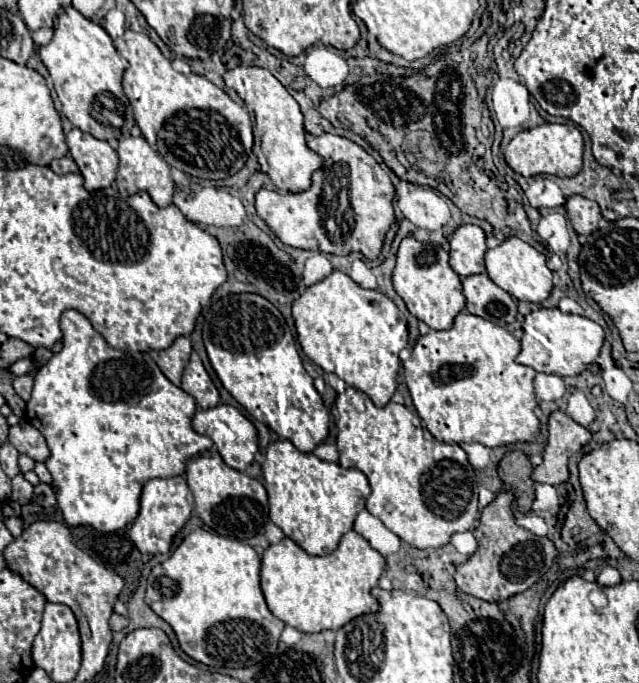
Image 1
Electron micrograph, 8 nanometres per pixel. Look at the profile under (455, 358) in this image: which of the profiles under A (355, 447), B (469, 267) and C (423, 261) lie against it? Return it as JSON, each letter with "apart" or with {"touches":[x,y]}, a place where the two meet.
{"A":{"touches":[442,441]},"B":"apart","C":{"touches":[451,326]}}

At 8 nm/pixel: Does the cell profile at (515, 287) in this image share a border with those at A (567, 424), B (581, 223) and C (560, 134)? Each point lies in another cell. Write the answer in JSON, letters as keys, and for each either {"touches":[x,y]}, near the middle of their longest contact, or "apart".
{"A":"apart","B":"apart","C":"apart"}

